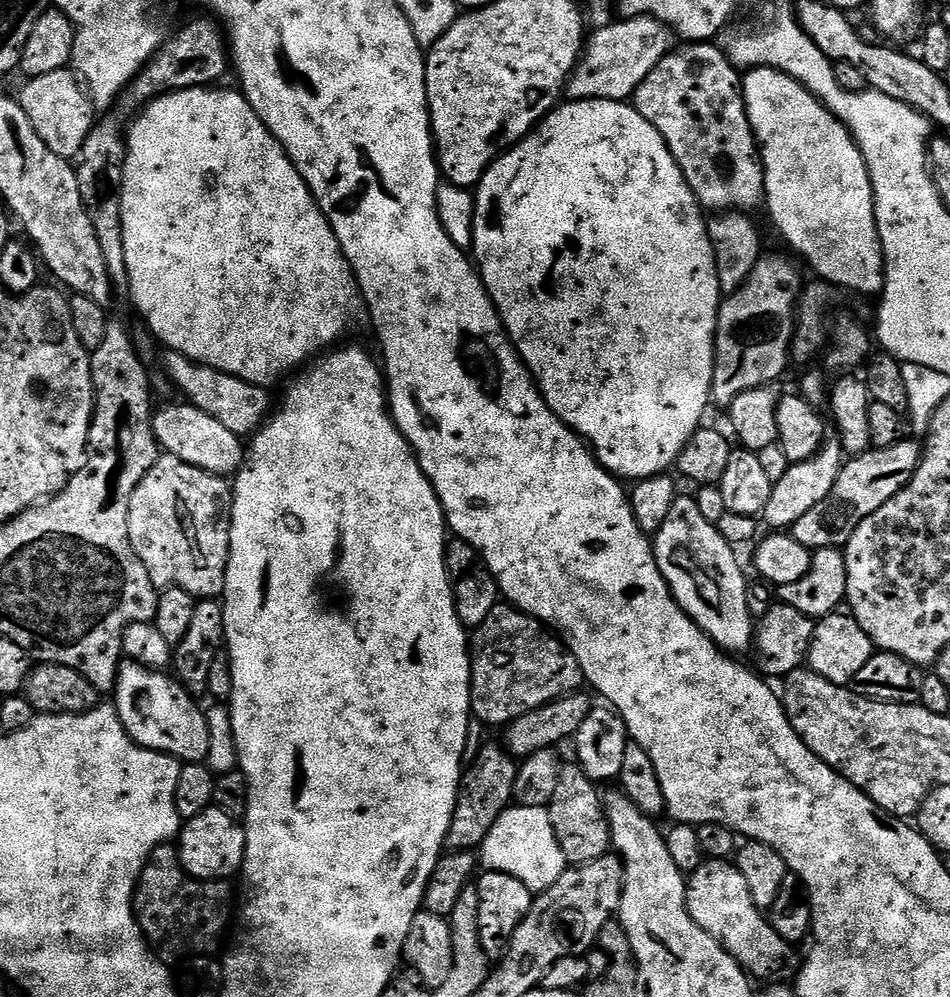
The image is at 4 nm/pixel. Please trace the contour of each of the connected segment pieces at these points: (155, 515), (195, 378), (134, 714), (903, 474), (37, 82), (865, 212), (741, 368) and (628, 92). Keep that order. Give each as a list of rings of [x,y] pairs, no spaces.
[[[161,455],[160,459],[154,462],[152,469],[144,475],[142,482],[138,482],[138,486],[130,498],[128,529],[130,530],[132,549],[138,554],[142,566],[146,566],[146,570],[154,582],[154,586],[158,590],[181,588],[197,598],[223,597],[226,570],[228,569],[228,555],[230,554],[230,530],[232,529],[232,484],[225,477],[210,474],[198,466],[190,466],[190,462],[182,462],[182,458],[178,458],[177,456]]]
[[[168,350],[163,354],[165,355],[164,372],[172,379],[173,386],[184,395],[181,397],[198,410],[218,418],[218,422],[222,422],[226,430],[241,438],[248,438],[264,423],[273,407],[272,400],[268,397],[267,387],[251,384],[242,378],[234,378],[234,374],[220,372],[205,364],[195,364],[180,352]]]
[[[135,662],[121,663],[120,673],[116,676],[115,696],[116,713],[120,716],[122,726],[128,731],[133,742],[155,752],[172,756],[184,764],[202,764],[207,761],[210,750],[210,726],[205,709],[203,707],[200,709],[194,697],[167,671],[147,668]]]
[[[905,438],[889,448],[872,448],[862,456],[857,456],[851,462],[845,463],[840,470],[836,489],[814,510],[802,514],[798,522],[794,522],[790,534],[802,546],[810,549],[838,548],[843,549],[848,539],[858,530],[858,526],[874,510],[886,506],[894,494],[898,494],[914,478],[920,465],[922,444],[919,439]]]
[[[63,68],[54,70],[54,74],[33,76],[27,83],[18,92],[18,99],[22,110],[26,110],[26,118],[30,118],[30,126],[38,130],[38,138],[42,138],[42,142],[46,142],[54,154],[65,158],[79,157],[94,123],[94,105],[77,73]]]
[[[754,68],[745,71],[742,76],[742,91],[744,93],[744,108],[748,112],[748,121],[752,127],[752,133],[756,135],[760,162],[764,166],[766,209],[768,208],[769,214],[772,215],[772,224],[780,231],[781,238],[816,271],[815,275],[819,279],[825,280],[828,284],[836,285],[837,289],[844,291],[845,288],[848,292],[861,292],[864,296],[872,296],[875,292],[876,295],[883,293],[884,251],[878,238],[878,226],[874,214],[876,199],[872,193],[868,167],[854,142],[854,138],[848,133],[848,127],[838,118],[834,118],[834,114],[830,114],[828,107],[817,96],[810,94],[810,90],[806,90],[806,86],[802,86],[794,78],[790,78],[773,68]]]
[[[761,255],[760,261],[750,270],[750,278],[744,285],[731,294],[723,297],[720,313],[716,315],[716,365],[712,379],[711,403],[727,410],[746,390],[754,390],[763,384],[775,385],[776,379],[784,372],[784,367],[790,364],[790,349],[792,335],[796,332],[796,317],[802,291],[800,272],[784,256]]]
[[[654,16],[620,18],[610,26],[595,29],[587,37],[580,62],[568,78],[567,99],[631,101],[654,66],[673,51],[672,40],[672,29]]]

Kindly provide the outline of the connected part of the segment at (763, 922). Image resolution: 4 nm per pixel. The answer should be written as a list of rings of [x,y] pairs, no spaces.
[[[705,859],[704,864],[687,877],[686,887],[690,918],[698,922],[698,926],[702,926],[710,938],[719,942],[749,977],[757,981],[764,980],[783,966],[784,955],[790,948],[789,941],[780,937],[772,929],[769,917],[758,906],[754,906],[754,898],[750,898],[750,890],[735,863]]]

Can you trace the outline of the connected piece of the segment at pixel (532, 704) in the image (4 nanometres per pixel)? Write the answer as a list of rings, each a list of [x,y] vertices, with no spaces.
[[[507,602],[490,610],[490,618],[471,633],[470,655],[472,716],[484,724],[507,726],[522,714],[530,714],[530,710],[581,691],[585,683],[574,654],[559,635],[549,631],[544,621],[519,612]]]

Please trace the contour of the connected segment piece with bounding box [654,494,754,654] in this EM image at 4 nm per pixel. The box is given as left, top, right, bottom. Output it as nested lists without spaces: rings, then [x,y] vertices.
[[[684,494],[677,495],[664,523],[662,539],[664,544],[657,543],[654,548],[658,570],[680,609],[725,653],[749,651],[754,644],[754,617],[746,602],[749,581],[744,580],[736,561],[737,549],[722,538],[716,525],[702,518],[695,499]]]

